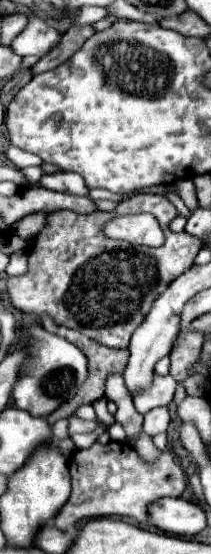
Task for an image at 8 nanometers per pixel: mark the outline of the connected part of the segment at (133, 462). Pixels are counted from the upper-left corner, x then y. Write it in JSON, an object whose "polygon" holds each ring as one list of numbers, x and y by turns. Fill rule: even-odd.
{"polygon":[[110,441,108,445,94,443,90,449,78,449,72,453,70,461,72,475,72,495,62,511,54,517,54,525,62,531,68,527,94,519,94,517,130,517,138,523,148,523,148,507,162,497,180,497,186,491,186,475,176,463,176,457,170,449,154,463,142,461,142,457,128,447,126,443],[114,453,116,453,116,471,114,471]]}

